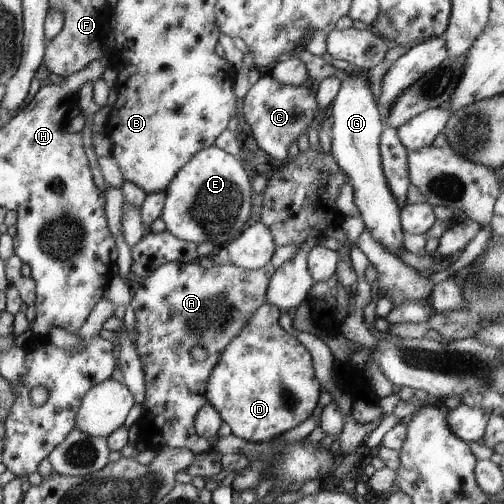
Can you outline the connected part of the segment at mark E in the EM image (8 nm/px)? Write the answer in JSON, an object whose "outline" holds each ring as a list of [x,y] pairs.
{"outline":[[[214,145],[196,152],[166,188],[161,216],[166,229],[186,242],[199,244],[208,241],[220,249],[226,248],[240,236],[248,222],[253,201],[250,184],[238,157]]]}

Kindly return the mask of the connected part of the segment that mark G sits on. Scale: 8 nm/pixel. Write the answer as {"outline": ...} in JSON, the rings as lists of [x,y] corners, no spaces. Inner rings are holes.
{"outline":[[[346,76],[341,80],[340,90],[330,106],[333,120],[331,130],[331,153],[339,167],[349,178],[354,189],[354,204],[358,206],[365,229],[372,234],[398,260],[405,253],[404,236],[401,227],[401,211],[394,194],[390,192],[381,165],[379,138],[385,129],[382,114],[378,112],[370,82],[360,76]]]}

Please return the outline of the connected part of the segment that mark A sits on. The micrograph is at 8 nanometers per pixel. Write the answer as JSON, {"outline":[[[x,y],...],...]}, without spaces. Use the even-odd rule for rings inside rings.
{"outline":[[[286,244],[286,246],[280,246],[280,248],[276,249],[275,256],[272,256],[272,260],[259,268],[258,270],[246,270],[245,268],[240,268],[239,266],[232,264],[225,265],[215,265],[210,269],[204,269],[200,267],[197,263],[188,263],[188,264],[180,264],[176,262],[168,262],[168,264],[162,264],[160,268],[156,268],[150,276],[146,276],[142,282],[140,282],[140,286],[138,286],[138,290],[134,292],[134,296],[132,296],[131,305],[134,309],[135,314],[135,322],[136,322],[136,346],[138,347],[138,354],[140,354],[141,361],[144,364],[144,372],[145,372],[145,385],[146,392],[144,402],[141,404],[141,416],[139,421],[136,423],[138,425],[138,442],[144,442],[148,449],[152,450],[162,450],[164,448],[188,448],[194,454],[202,454],[203,452],[211,452],[212,451],[212,442],[207,440],[207,438],[202,438],[202,436],[198,436],[196,434],[195,427],[195,416],[196,412],[204,406],[204,404],[208,403],[208,399],[205,395],[206,382],[208,382],[208,376],[212,374],[212,368],[218,364],[218,360],[220,360],[220,356],[222,356],[222,352],[224,352],[224,348],[228,346],[228,342],[230,340],[234,340],[236,336],[242,332],[242,328],[244,328],[244,324],[250,320],[250,316],[252,316],[252,312],[256,312],[256,308],[260,308],[261,304],[267,302],[266,293],[267,288],[271,279],[271,276],[276,272],[276,269],[284,264],[287,260],[290,260],[292,256],[300,250],[301,244]],[[194,346],[202,346],[202,348],[206,349],[208,354],[206,360],[203,362],[196,362],[190,356],[190,350],[194,348]]]}

